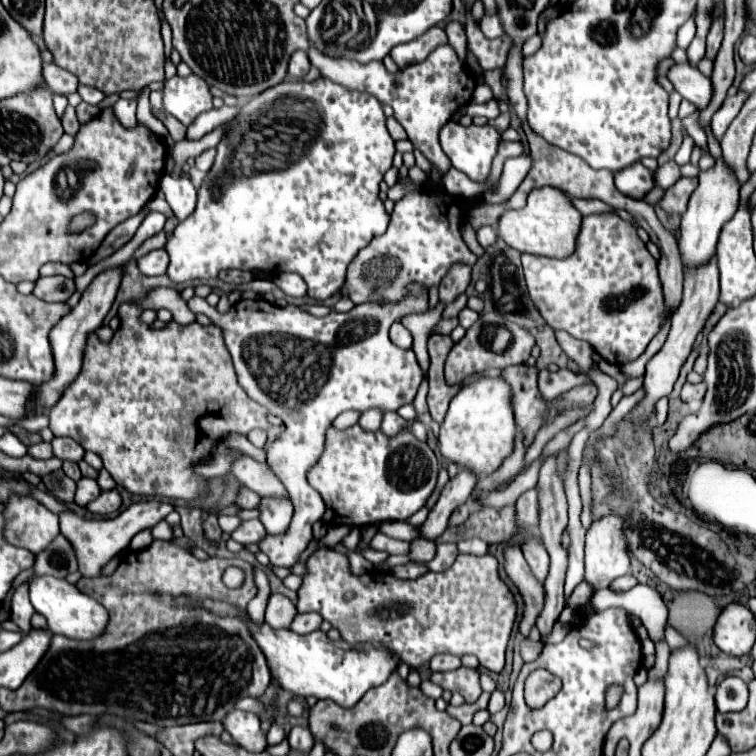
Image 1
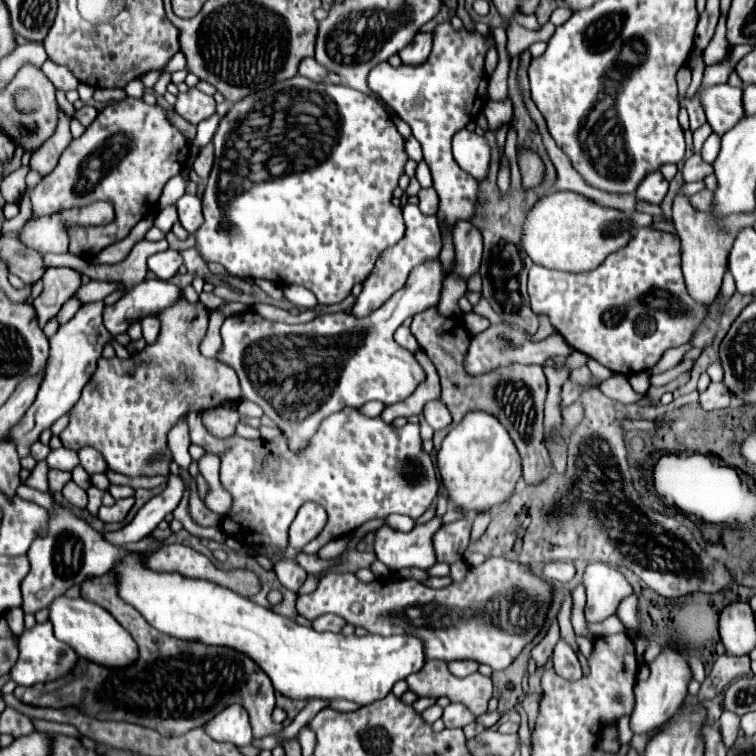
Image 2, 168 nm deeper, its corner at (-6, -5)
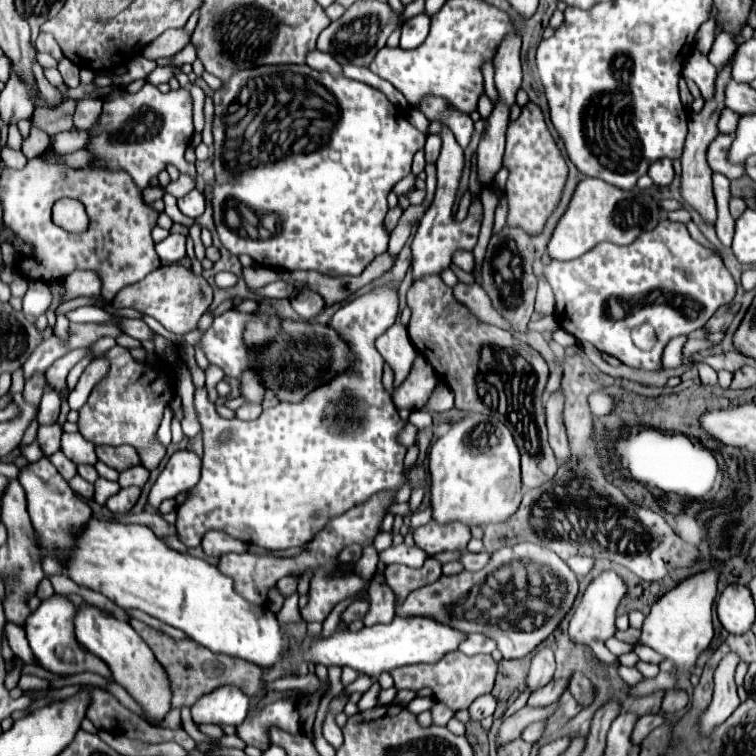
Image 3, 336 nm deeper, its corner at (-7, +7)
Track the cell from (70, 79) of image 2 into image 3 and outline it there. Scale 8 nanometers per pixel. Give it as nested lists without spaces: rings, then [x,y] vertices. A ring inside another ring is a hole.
[[[39,32],[37,40],[35,40],[35,48],[41,50],[41,52],[49,52],[49,54],[55,56],[57,60],[63,56],[63,52],[61,52],[61,48],[57,46],[55,38],[53,38],[51,34],[47,34],[47,32]]]

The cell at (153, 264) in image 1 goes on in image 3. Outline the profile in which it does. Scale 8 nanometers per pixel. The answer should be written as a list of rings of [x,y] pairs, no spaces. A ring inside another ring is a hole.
[[[169,234],[163,242],[155,244],[155,250],[163,264],[179,262],[185,256],[185,236],[183,234]]]

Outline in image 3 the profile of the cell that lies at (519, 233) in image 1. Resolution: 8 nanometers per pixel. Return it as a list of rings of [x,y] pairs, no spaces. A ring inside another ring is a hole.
[[[585,178],[579,182],[569,210],[559,220],[553,238],[549,242],[549,256],[553,260],[575,260],[589,252],[599,242],[613,242],[619,246],[631,244],[643,232],[653,230],[661,220],[659,202],[641,190],[621,190],[617,186],[605,184],[603,180]]]

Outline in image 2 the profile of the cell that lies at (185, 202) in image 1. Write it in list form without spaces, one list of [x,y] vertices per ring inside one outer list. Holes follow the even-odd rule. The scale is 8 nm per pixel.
[[[184,194],[178,204],[178,218],[180,218],[180,224],[188,230],[188,234],[194,234],[200,224],[202,224],[202,202],[198,196],[192,196],[192,194]]]

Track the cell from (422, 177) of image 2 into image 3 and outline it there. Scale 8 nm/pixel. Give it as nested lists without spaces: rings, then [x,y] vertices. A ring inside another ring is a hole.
[[[429,134],[427,144],[425,144],[425,160],[435,162],[441,152],[441,136],[439,134]]]

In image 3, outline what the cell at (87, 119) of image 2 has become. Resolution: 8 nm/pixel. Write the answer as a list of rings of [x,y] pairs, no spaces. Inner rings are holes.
[[[65,100],[57,108],[37,108],[31,122],[37,124],[49,136],[55,136],[59,132],[75,128],[73,110],[75,110],[75,102],[73,100]]]

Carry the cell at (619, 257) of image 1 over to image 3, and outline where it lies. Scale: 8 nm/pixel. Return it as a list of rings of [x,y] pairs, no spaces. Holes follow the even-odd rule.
[[[661,220],[661,224],[653,232],[645,232],[645,236],[639,236],[629,246],[601,242],[577,260],[553,260],[547,266],[541,264],[541,260],[535,260],[533,270],[537,276],[543,274],[549,280],[557,298],[555,320],[563,330],[573,334],[577,340],[591,342],[597,350],[607,352],[619,358],[625,366],[637,370],[661,370],[665,344],[679,334],[691,334],[693,330],[705,326],[707,320],[717,312],[717,308],[731,304],[737,294],[737,284],[729,270],[723,266],[723,260],[695,242],[689,236],[685,224],[671,220]],[[641,324],[651,324],[655,328],[657,344],[653,344],[651,350],[641,350],[633,344],[631,330]]]

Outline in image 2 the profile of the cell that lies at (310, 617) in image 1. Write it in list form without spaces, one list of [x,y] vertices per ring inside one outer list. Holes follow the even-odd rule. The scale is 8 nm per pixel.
[[[322,614],[316,620],[312,620],[312,628],[316,632],[340,632],[340,628],[344,624],[346,624],[344,620],[340,620],[338,616],[332,616],[332,614]]]

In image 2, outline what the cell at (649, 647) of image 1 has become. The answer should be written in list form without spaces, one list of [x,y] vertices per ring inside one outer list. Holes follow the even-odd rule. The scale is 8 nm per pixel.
[[[664,648],[662,654],[648,664],[648,668],[650,668],[648,680],[636,684],[636,692],[634,692],[636,694],[636,708],[630,716],[632,732],[642,734],[642,736],[652,734],[654,730],[658,730],[664,722],[668,722],[676,714],[676,710],[680,708],[680,704],[684,702],[684,698],[688,694],[686,688],[692,678],[686,658],[674,648]]]

